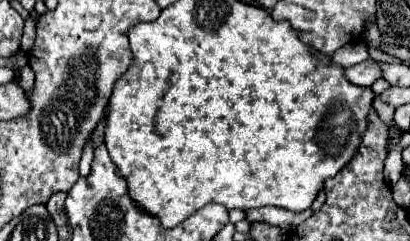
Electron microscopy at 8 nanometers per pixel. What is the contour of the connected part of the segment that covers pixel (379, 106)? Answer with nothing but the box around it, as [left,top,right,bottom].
[372,94,394,124]

